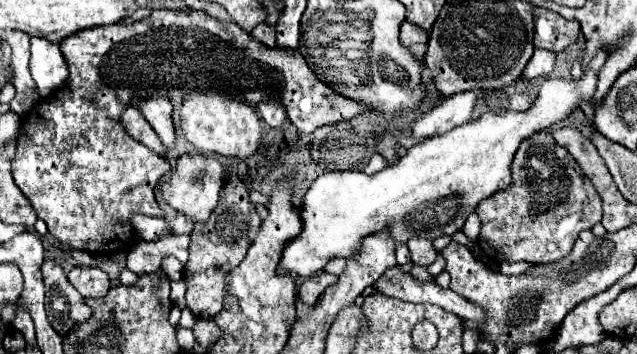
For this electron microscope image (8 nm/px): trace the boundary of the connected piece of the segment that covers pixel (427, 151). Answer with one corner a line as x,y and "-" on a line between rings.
600,51
580,81
544,79
534,105
524,113
484,113
478,121
458,125
448,133
416,143
394,165
374,175
360,171
320,175
306,191
300,207
302,231
286,245
276,271
312,277
324,269
328,259
352,257
358,253
360,241
364,241
366,235
386,227
394,243
406,243
412,237
436,239
440,235
454,235
482,199
508,187
510,163
520,141
564,121
572,109
580,105
580,99
592,99
596,91
596,69
600,69
604,61
606,53

